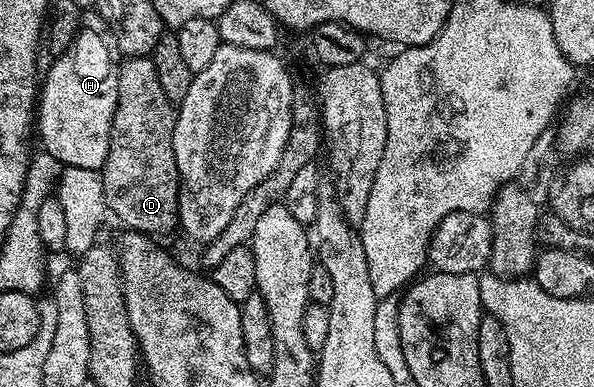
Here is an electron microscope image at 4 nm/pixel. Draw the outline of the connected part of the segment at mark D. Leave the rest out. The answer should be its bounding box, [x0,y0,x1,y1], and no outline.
[100,56,180,234]

